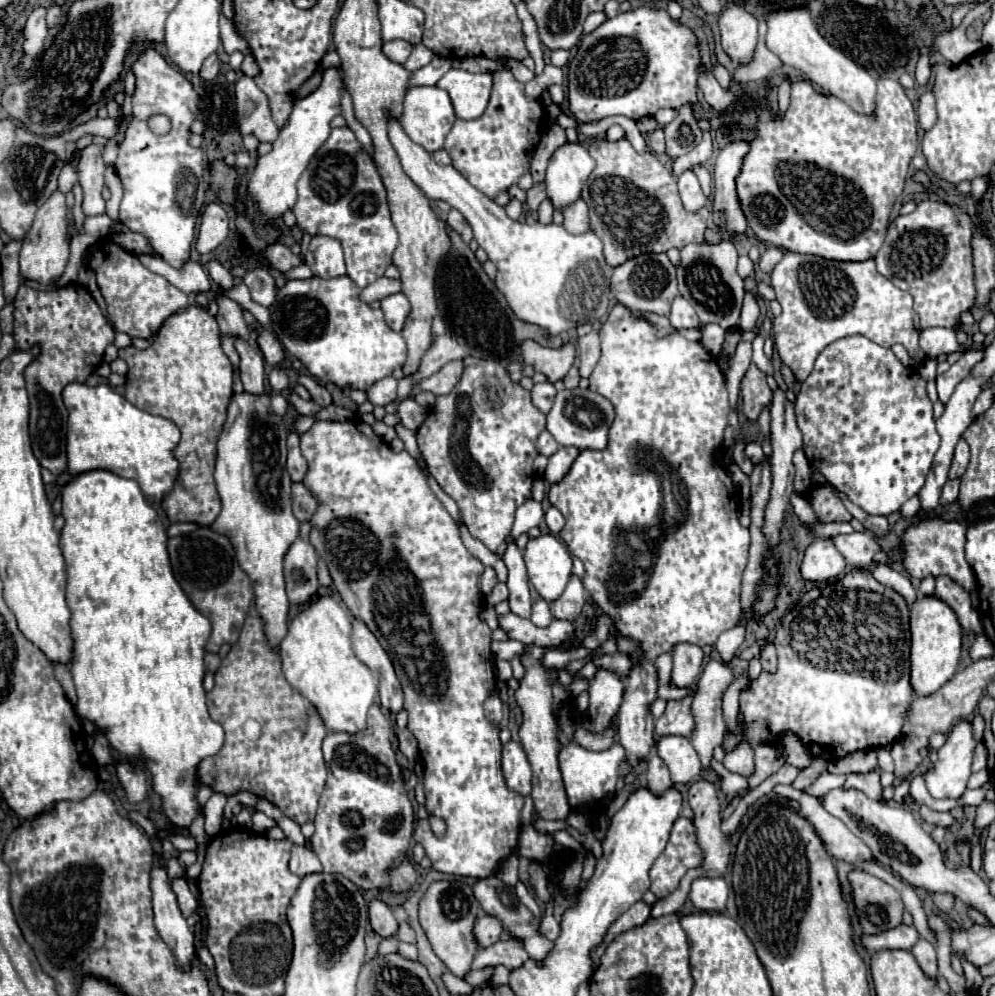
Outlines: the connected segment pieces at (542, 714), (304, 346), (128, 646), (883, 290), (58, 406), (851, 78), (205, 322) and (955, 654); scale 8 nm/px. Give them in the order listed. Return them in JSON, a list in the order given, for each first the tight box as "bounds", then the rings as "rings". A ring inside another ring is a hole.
[{"bounds":[515,645,569,819],"rings":[[[527,645],[525,653],[521,655],[521,665],[525,667],[523,679],[519,679],[519,689],[515,691],[515,701],[523,711],[523,723],[519,727],[519,737],[521,745],[527,753],[527,759],[533,769],[533,803],[535,811],[543,819],[565,819],[569,815],[569,803],[559,771],[559,723],[553,711],[553,693],[551,693],[551,683],[547,679],[545,667],[543,667],[543,655],[549,651],[549,647],[539,647],[539,645]]]},{"bounds":[269,275,407,391],"rings":[[[345,275],[337,279],[323,281],[319,277],[311,279],[289,279],[283,287],[277,289],[275,303],[269,307],[271,313],[271,331],[277,335],[287,353],[295,355],[313,377],[323,383],[335,383],[337,387],[355,387],[367,391],[375,381],[389,377],[395,367],[405,363],[407,347],[401,333],[393,331],[385,319],[381,309],[371,309],[367,303],[359,299],[361,289]]]},{"bounds":[61,471,223,829],"rings":[[[87,471],[77,475],[73,481],[69,481],[63,487],[61,495],[63,495],[63,517],[65,517],[65,527],[61,531],[61,551],[67,563],[67,607],[71,611],[69,625],[71,625],[71,639],[73,639],[73,659],[69,667],[75,681],[75,689],[79,691],[79,705],[75,707],[81,717],[93,721],[105,733],[105,737],[109,739],[115,751],[127,757],[145,757],[147,761],[155,763],[153,767],[145,765],[151,771],[153,791],[161,797],[163,801],[161,807],[169,817],[169,821],[177,827],[187,829],[203,813],[203,807],[197,801],[197,791],[199,791],[197,765],[205,757],[217,755],[219,749],[223,747],[223,727],[209,717],[209,711],[205,705],[205,689],[203,689],[203,675],[205,675],[203,655],[205,655],[205,643],[211,633],[211,623],[189,603],[187,595],[181,591],[179,583],[175,581],[167,552],[168,539],[165,527],[157,519],[155,509],[145,501],[139,489],[139,483],[135,479],[125,479],[111,471]]]},{"bounds":[771,251,925,383],"rings":[[[787,251],[785,257],[777,263],[771,273],[773,289],[777,293],[777,301],[781,303],[781,315],[773,319],[773,339],[777,351],[781,353],[781,361],[791,367],[793,375],[799,383],[803,383],[809,373],[813,371],[813,363],[819,353],[833,341],[849,337],[849,335],[863,335],[881,347],[893,347],[901,343],[915,361],[923,361],[925,353],[919,347],[919,323],[917,313],[913,311],[913,297],[907,291],[895,287],[889,279],[885,279],[877,269],[875,261],[827,261],[815,255],[799,255]]]},{"bounds":[13,283,115,475],"rings":[[[75,283],[57,291],[37,291],[21,285],[13,307],[13,337],[17,341],[17,349],[27,351],[35,345],[39,347],[37,359],[33,359],[23,371],[31,403],[29,431],[33,453],[37,455],[41,467],[47,467],[53,475],[61,475],[67,469],[67,409],[63,405],[61,391],[69,383],[85,383],[93,369],[99,367],[99,361],[103,361],[105,347],[113,343],[115,331],[91,293]]]},{"bounds":[767,7,877,113],"rings":[[[789,7],[779,9],[777,13],[767,13],[767,49],[773,51],[785,65],[795,67],[805,73],[813,83],[823,87],[823,93],[835,95],[841,101],[849,103],[857,113],[871,113],[875,109],[875,91],[877,81],[855,61],[845,57],[839,49],[829,45],[819,33],[811,11],[807,7]]]},{"bounds":[119,307,233,525],"rings":[[[185,307],[177,313],[173,313],[157,331],[153,343],[145,349],[139,351],[135,347],[125,347],[119,349],[119,357],[123,357],[129,365],[127,381],[125,381],[125,399],[133,403],[135,407],[151,413],[165,417],[181,429],[181,443],[177,447],[177,459],[181,461],[181,471],[175,483],[173,493],[169,493],[163,499],[163,509],[171,523],[199,523],[199,525],[211,525],[219,511],[221,511],[221,501],[219,493],[215,489],[213,481],[213,469],[215,469],[215,459],[217,459],[217,439],[223,431],[223,423],[227,419],[227,405],[233,395],[233,365],[227,359],[227,355],[221,349],[221,331],[213,315],[207,313],[205,307]]]},{"bounds":[911,597,961,695],"rings":[[[919,597],[911,607],[911,687],[915,695],[931,695],[957,671],[961,657],[961,625],[953,609],[937,597]]]}]

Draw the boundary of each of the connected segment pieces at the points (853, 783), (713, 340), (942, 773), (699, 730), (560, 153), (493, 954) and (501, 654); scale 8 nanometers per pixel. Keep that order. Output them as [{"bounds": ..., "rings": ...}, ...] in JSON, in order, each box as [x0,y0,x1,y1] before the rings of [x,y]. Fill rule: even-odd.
[{"bounds":[845,771,881,799],"rings":[[[869,771],[869,773],[849,773],[845,783],[845,789],[859,789],[863,791],[867,797],[871,799],[881,799],[881,783],[879,783],[879,773],[877,771]]]},{"bounds":[703,325,725,357],"rings":[[[707,325],[703,329],[703,347],[715,357],[719,355],[721,351],[721,345],[723,345],[723,337],[725,337],[725,329],[719,327],[719,325]]]},{"bounds":[925,721,973,799],"rings":[[[959,721],[947,735],[947,743],[939,749],[939,757],[931,771],[925,773],[925,783],[935,799],[957,799],[967,789],[973,761],[973,729],[971,723]]]},{"bounds":[691,661,735,771],"rings":[[[709,661],[703,669],[701,679],[697,681],[697,689],[693,695],[693,703],[691,703],[691,715],[695,719],[695,729],[691,733],[691,745],[697,751],[697,755],[701,757],[703,763],[703,771],[711,771],[711,759],[713,759],[713,749],[719,747],[723,743],[723,735],[725,735],[725,717],[723,717],[723,707],[721,707],[721,699],[723,693],[727,691],[727,687],[731,685],[731,681],[735,679],[733,667],[725,661]]]},{"bounds":[545,143,595,211],"rings":[[[567,143],[559,147],[549,159],[545,187],[551,205],[557,211],[565,211],[581,197],[581,189],[595,169],[593,157],[579,143]]]},{"bounds":[473,937,529,971],"rings":[[[511,937],[507,941],[497,941],[495,945],[481,949],[477,953],[477,959],[473,959],[473,969],[503,963],[511,971],[511,969],[521,967],[521,963],[525,963],[525,959],[529,959],[529,955],[523,947],[523,941],[517,937]]]},{"bounds":[491,639,525,660],"rings":[[[507,639],[507,641],[492,641],[491,652],[496,660],[511,659],[521,653],[521,647],[525,647],[521,641]]]}]

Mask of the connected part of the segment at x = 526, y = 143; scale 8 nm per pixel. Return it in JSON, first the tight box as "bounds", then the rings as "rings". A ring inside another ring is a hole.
{"bounds":[445,69,545,199],"rings":[[[509,69],[493,71],[493,89],[485,113],[477,119],[457,119],[445,139],[445,151],[453,159],[453,167],[469,179],[489,199],[499,191],[517,185],[521,175],[531,169],[531,153],[537,149],[543,135],[545,107],[539,99],[525,95],[525,85],[513,77]]]}

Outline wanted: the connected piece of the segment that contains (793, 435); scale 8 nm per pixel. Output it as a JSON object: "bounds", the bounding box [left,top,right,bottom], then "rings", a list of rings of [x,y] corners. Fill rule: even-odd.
{"bounds":[765,391,803,545],"rings":[[[775,391],[775,395],[773,395],[773,405],[771,405],[771,447],[773,447],[773,455],[771,455],[771,463],[773,463],[773,491],[771,491],[769,507],[765,509],[765,535],[769,539],[769,545],[775,545],[775,543],[779,543],[783,515],[787,511],[789,497],[793,493],[793,477],[795,477],[793,455],[795,455],[797,449],[803,447],[801,431],[797,427],[795,413],[793,413],[793,403],[787,401],[783,391]]]}

